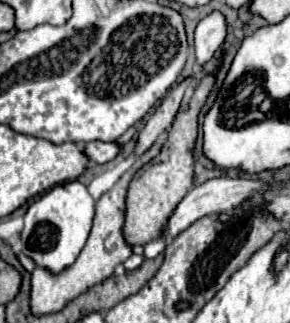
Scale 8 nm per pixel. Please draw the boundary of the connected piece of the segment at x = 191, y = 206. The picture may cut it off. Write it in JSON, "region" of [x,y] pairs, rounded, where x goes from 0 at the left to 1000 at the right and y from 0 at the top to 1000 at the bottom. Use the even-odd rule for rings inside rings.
{"region":[[[745,548],[724,554],[697,573],[676,573],[669,585],[648,591],[648,604],[621,622],[621,635],[607,641],[600,666],[586,672],[572,709],[566,709],[566,734],[607,734],[614,721],[628,721],[634,709],[648,709],[669,684],[683,684],[703,666],[724,659],[786,659],[793,647],[807,647],[814,635],[828,635],[834,622],[848,622],[855,610],[869,610],[869,598],[903,598],[910,591],[910,567],[897,560],[869,560],[869,554],[800,554],[800,548]]]}

